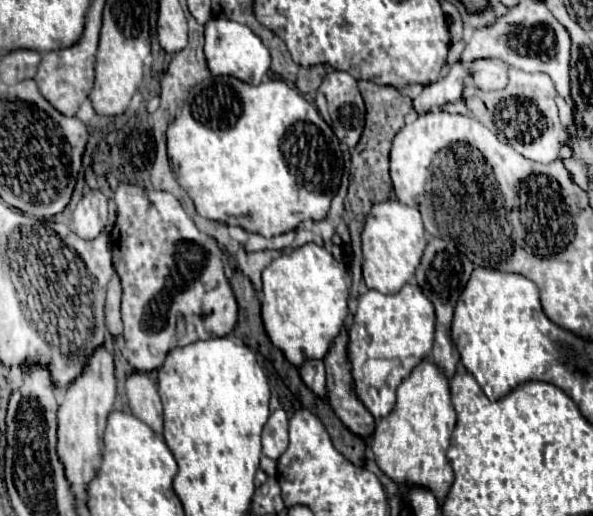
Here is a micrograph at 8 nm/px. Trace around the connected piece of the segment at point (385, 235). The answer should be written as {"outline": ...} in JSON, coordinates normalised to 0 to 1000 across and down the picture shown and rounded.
{"outline":[[[669,388],[639,391],[626,403],[609,453],[612,481],[612,543],[619,558],[642,570],[669,570],[686,547],[693,547],[700,519],[707,516],[710,492],[717,484],[717,442],[710,415],[700,403],[680,399]]]}

